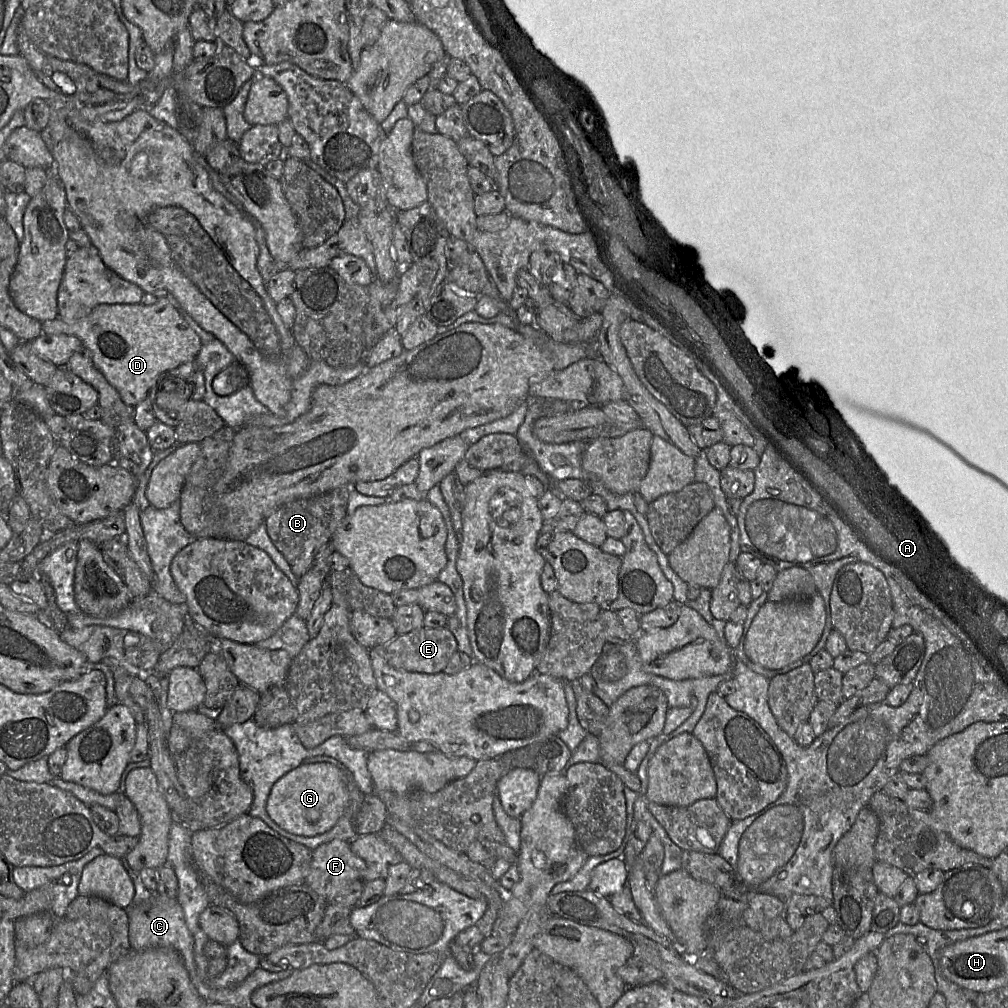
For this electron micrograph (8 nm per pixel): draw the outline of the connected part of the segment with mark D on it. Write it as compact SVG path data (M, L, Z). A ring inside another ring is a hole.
M164 297L152 305L145 305L141 302L137 304L100 304L86 317L75 322L65 322L56 318L42 322L41 328L42 332L48 335L74 335L78 337L84 347L91 351L97 369L117 389L122 400L135 408L149 397L149 392L159 377L169 374L168 371L183 363L194 361L203 345L199 335L168 297Z

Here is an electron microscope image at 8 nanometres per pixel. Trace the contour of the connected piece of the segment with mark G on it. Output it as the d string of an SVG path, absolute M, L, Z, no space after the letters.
M308 763L301 764L274 783L266 811L287 832L312 837L332 829L348 805L349 792L340 769L330 763Z

